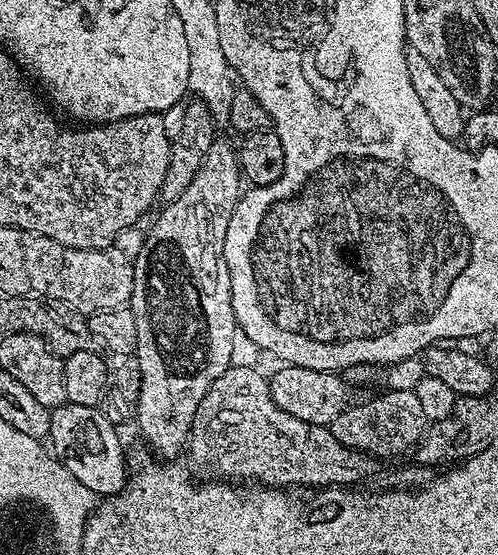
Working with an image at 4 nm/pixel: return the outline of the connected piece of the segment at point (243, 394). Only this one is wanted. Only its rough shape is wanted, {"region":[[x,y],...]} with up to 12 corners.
{"region":[[233,363],[194,411],[193,459],[261,487],[356,487],[377,458],[302,423]]}

